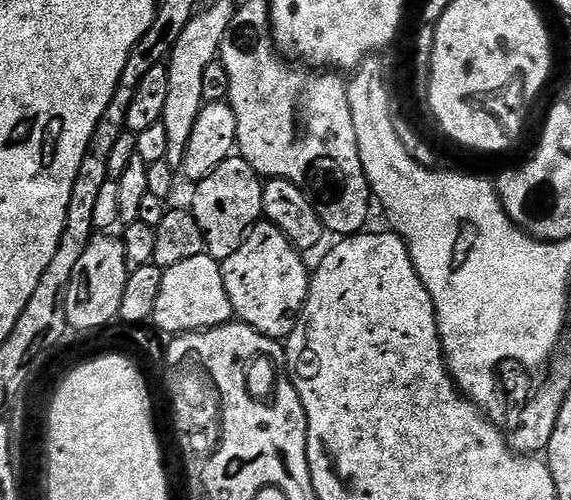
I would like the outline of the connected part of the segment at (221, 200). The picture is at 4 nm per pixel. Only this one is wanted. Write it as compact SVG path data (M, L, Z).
M235 154L220 162L208 178L197 181L192 211L200 230L204 234L206 252L219 262L232 258L240 250L246 233L263 219L263 177L241 154Z

